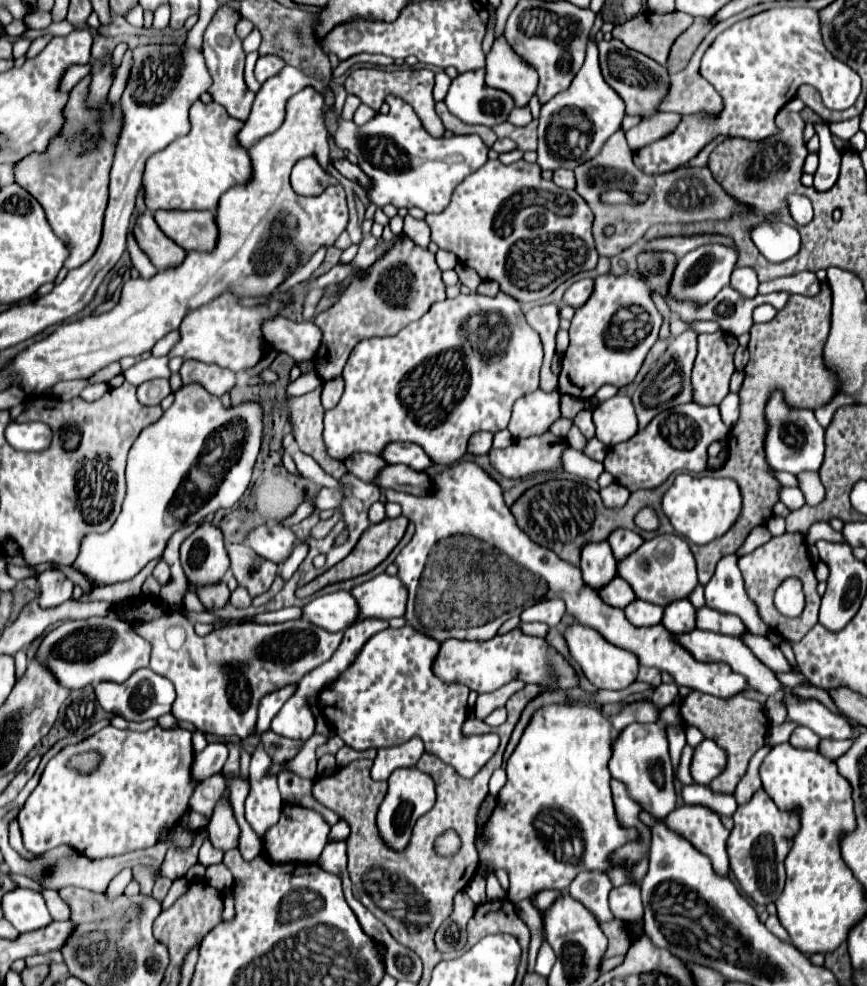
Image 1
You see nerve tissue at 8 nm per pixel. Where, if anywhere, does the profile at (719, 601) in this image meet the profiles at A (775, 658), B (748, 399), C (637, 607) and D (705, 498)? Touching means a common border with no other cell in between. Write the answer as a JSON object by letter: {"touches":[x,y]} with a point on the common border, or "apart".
{"A":{"touches":[756,634]},"B":{"touches":[715,567]},"C":"apart","D":"apart"}

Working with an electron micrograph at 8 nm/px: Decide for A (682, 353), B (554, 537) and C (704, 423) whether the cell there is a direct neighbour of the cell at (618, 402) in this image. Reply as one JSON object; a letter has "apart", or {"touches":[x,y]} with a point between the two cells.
{"A":{"touches":[635,410]},"B":"apart","C":{"touches":[624,440]}}

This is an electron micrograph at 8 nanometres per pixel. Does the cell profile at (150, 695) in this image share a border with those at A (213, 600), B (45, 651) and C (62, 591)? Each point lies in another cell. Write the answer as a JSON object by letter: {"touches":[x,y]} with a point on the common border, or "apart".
{"A":"apart","B":{"touches":[121,681]},"C":"apart"}

